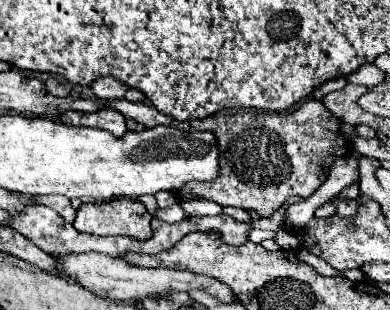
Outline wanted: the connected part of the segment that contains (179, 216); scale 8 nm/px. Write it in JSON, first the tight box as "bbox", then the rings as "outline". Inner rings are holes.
{"bbox":[153,204,185,222],"outline":[[[173,204],[169,208],[159,208],[155,214],[153,214],[157,220],[163,220],[163,222],[181,222],[185,218],[185,210],[181,208],[181,204]]]}

